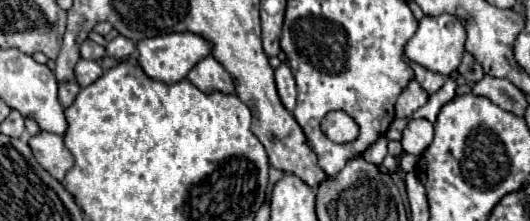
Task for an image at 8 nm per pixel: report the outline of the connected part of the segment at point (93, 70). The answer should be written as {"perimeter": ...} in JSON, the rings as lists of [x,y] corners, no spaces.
{"perimeter":[[[78,60],[74,74],[76,74],[76,82],[80,84],[80,88],[84,88],[84,86],[90,86],[92,82],[96,82],[104,74],[104,70],[102,70],[102,66],[98,62]]]}

